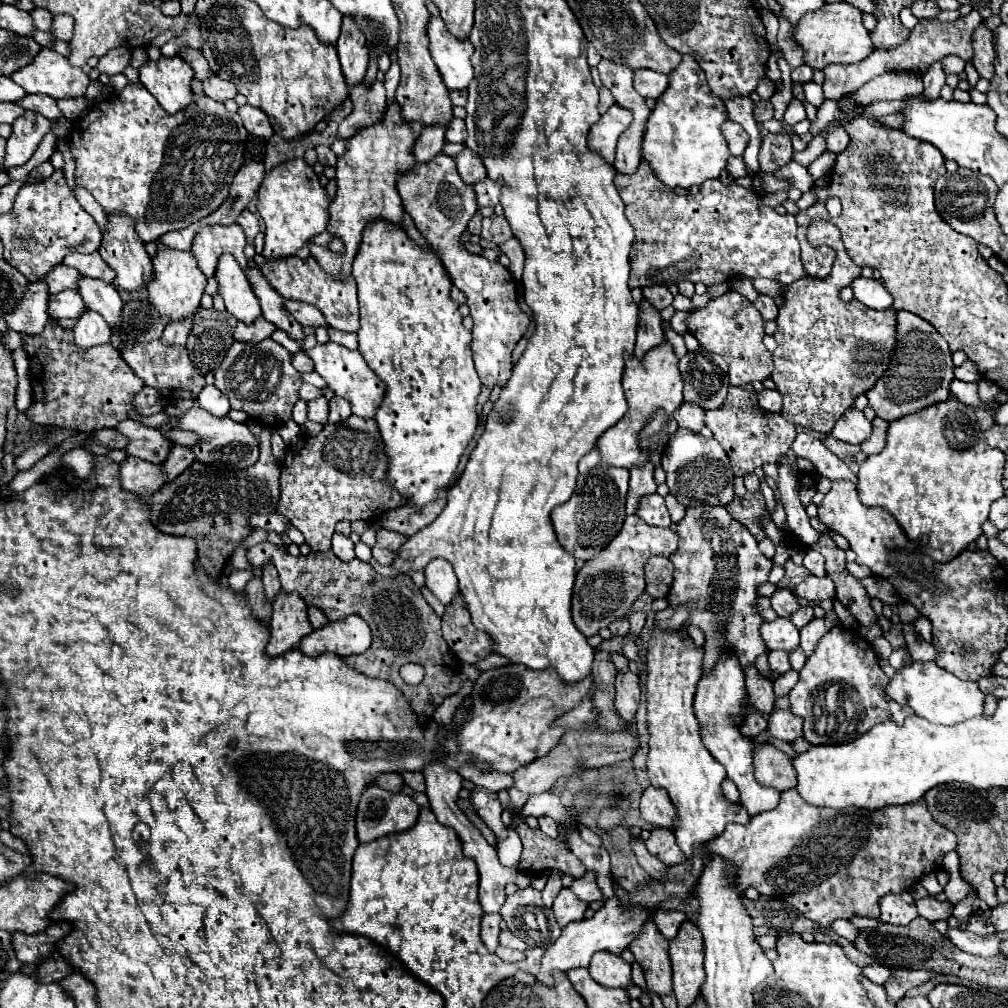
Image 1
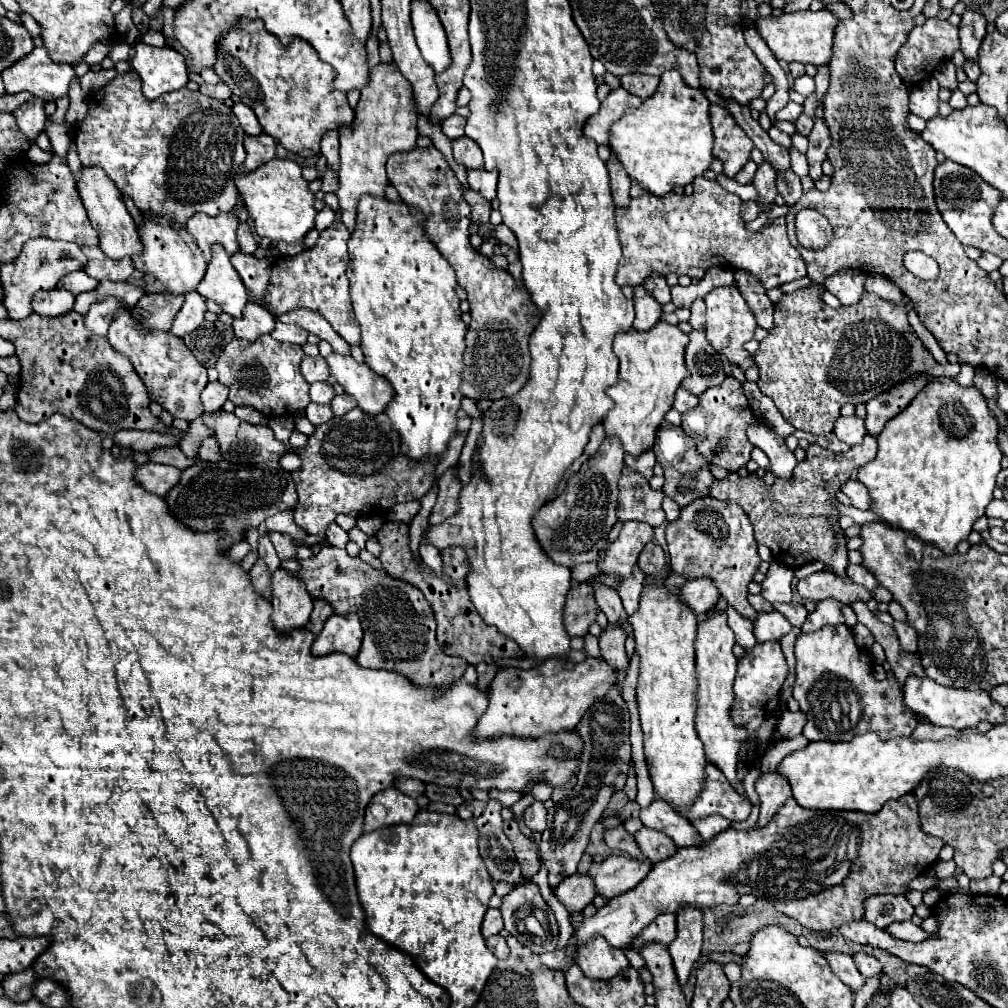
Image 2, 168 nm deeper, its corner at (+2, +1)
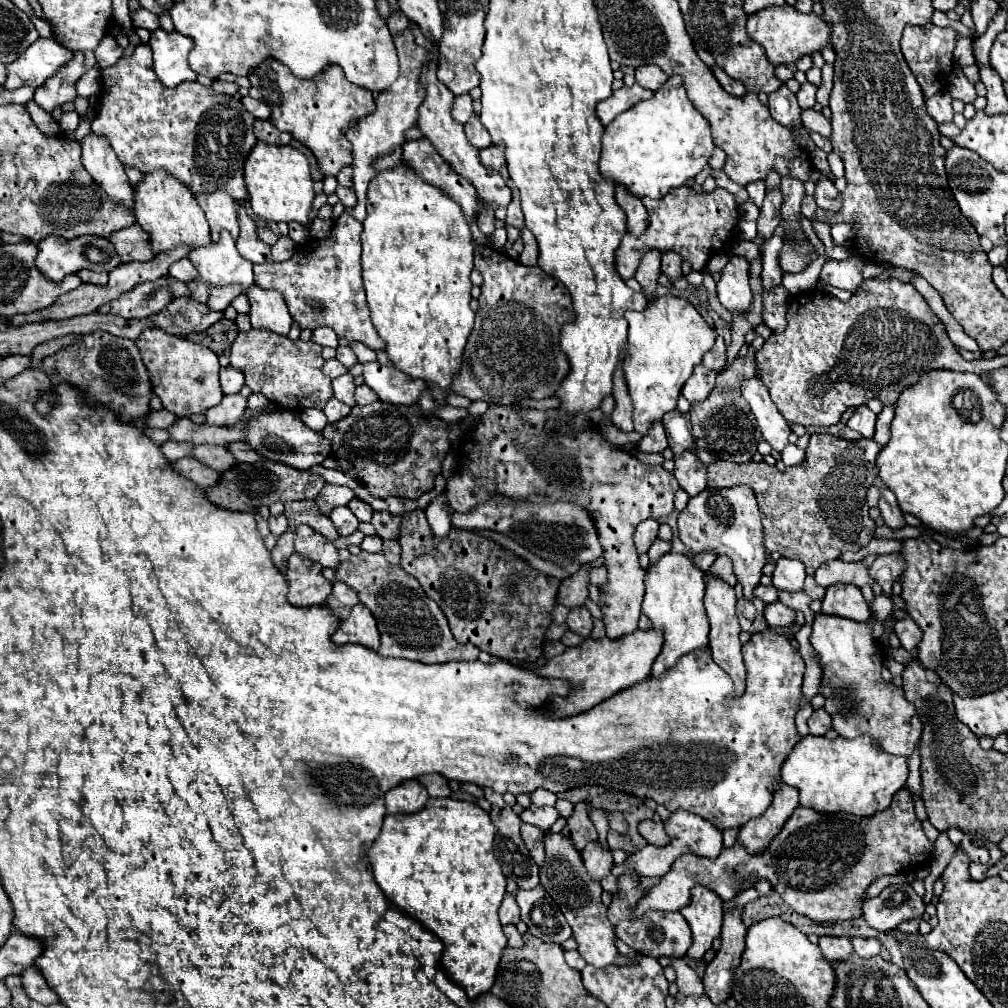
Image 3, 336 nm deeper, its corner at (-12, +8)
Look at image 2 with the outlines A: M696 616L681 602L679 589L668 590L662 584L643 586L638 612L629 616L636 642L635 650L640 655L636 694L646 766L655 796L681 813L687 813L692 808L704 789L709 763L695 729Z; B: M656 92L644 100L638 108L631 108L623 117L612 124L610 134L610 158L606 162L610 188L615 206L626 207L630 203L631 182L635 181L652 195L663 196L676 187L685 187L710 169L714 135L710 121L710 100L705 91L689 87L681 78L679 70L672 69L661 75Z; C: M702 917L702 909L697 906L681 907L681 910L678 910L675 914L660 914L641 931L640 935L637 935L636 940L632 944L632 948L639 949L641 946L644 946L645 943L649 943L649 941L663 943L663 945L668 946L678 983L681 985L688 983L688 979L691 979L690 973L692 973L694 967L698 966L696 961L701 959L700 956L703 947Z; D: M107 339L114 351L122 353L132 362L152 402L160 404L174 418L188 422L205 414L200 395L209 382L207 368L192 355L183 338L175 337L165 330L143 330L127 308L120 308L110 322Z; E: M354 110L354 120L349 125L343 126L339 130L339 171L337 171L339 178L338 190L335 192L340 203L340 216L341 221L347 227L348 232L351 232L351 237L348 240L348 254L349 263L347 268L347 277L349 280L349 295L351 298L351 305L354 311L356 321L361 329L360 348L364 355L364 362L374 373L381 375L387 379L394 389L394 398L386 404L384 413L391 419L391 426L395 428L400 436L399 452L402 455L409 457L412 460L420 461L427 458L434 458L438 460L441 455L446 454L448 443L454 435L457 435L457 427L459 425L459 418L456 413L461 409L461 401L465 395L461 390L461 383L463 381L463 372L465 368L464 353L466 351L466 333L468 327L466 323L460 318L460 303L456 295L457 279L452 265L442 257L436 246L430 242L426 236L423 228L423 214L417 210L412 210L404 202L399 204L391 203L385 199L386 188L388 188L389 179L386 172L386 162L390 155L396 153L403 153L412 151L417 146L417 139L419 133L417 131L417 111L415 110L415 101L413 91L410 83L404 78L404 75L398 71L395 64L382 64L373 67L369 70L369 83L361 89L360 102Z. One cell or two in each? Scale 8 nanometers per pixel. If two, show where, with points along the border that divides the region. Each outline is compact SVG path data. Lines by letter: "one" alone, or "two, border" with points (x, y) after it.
A: one
B: two, border (612, 152), (618, 157), (623, 164), (624, 170), (632, 180)
C: two, border (675, 914), (676, 934), (669, 945)
D: one
E: two, border (384, 198), (369, 193), (363, 193), (360, 196), (356, 205), (353, 232)

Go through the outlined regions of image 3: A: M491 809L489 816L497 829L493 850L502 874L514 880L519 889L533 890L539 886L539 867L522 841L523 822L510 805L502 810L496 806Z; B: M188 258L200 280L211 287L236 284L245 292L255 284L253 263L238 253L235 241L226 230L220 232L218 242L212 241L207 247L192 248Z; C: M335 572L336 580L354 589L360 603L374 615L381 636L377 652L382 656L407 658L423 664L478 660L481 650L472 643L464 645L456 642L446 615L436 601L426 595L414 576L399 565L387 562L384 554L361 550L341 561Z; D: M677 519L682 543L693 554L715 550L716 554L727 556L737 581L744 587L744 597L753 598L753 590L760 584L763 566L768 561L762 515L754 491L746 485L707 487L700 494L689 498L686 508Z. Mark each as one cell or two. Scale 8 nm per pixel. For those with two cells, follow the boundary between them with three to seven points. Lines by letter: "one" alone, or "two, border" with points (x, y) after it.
A: one
B: one
C: one
D: one

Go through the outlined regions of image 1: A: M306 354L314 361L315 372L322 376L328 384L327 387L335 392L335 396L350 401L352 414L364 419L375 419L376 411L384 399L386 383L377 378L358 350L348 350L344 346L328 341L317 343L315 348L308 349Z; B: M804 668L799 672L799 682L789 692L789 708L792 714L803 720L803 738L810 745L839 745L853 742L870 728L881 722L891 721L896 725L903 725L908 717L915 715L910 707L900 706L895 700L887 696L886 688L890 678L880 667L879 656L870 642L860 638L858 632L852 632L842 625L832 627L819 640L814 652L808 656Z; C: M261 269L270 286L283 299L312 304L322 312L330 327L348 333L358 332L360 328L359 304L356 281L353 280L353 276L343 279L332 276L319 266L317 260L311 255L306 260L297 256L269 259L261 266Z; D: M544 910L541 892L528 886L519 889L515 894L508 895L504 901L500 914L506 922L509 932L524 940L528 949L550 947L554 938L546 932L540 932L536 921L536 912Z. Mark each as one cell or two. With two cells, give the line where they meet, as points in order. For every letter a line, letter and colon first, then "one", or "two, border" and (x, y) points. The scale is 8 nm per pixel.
A: one
B: one
C: one
D: one

